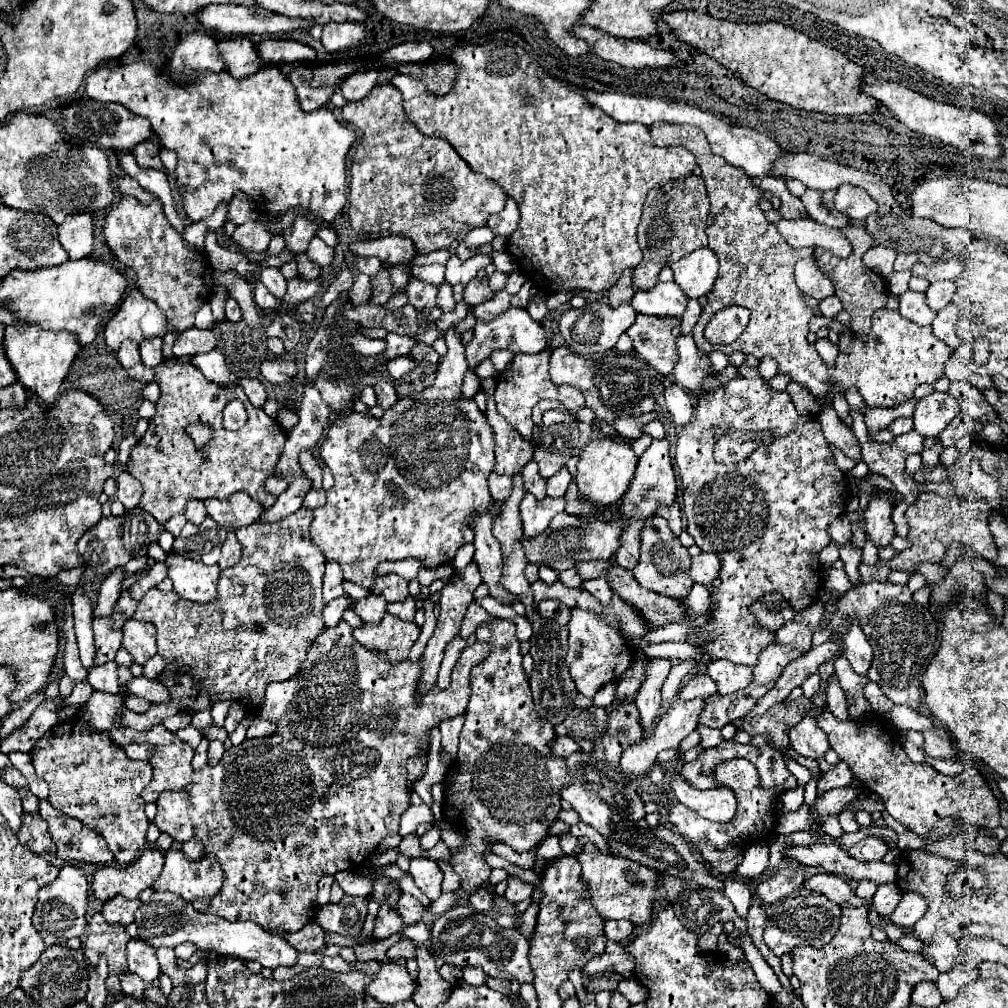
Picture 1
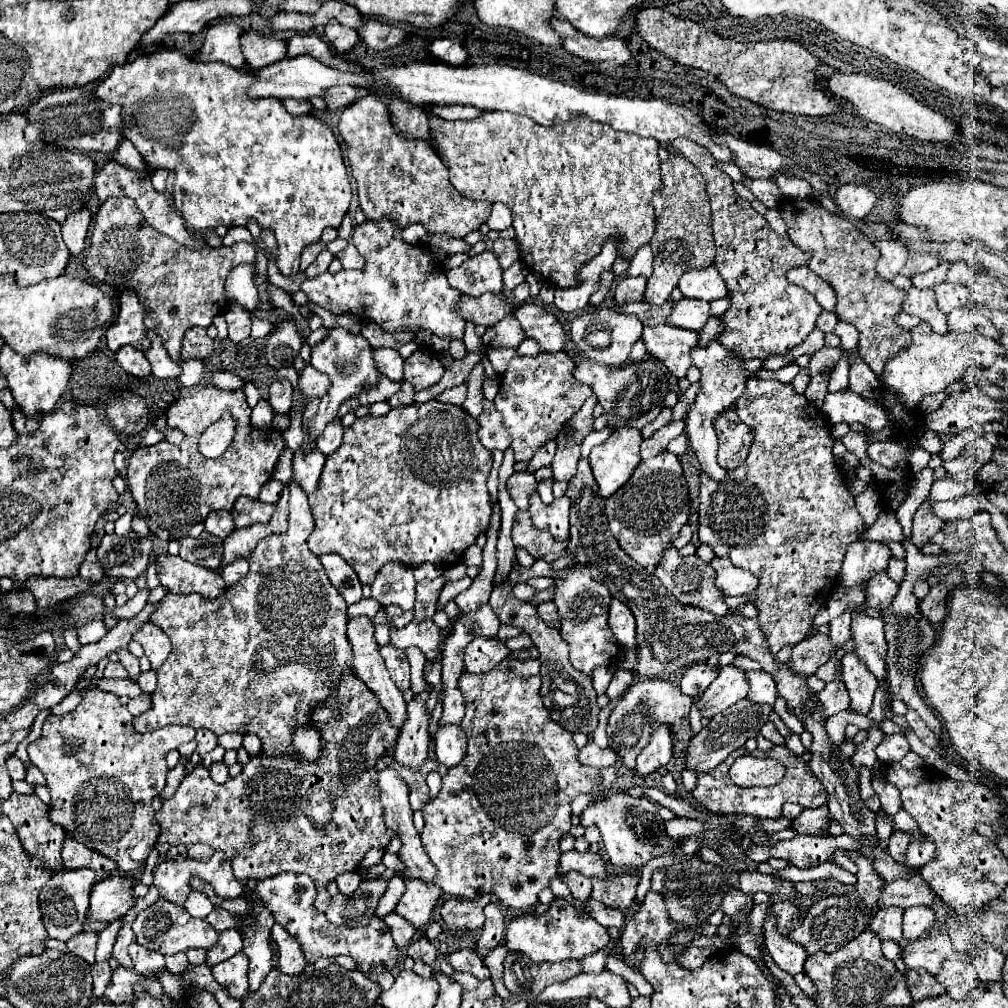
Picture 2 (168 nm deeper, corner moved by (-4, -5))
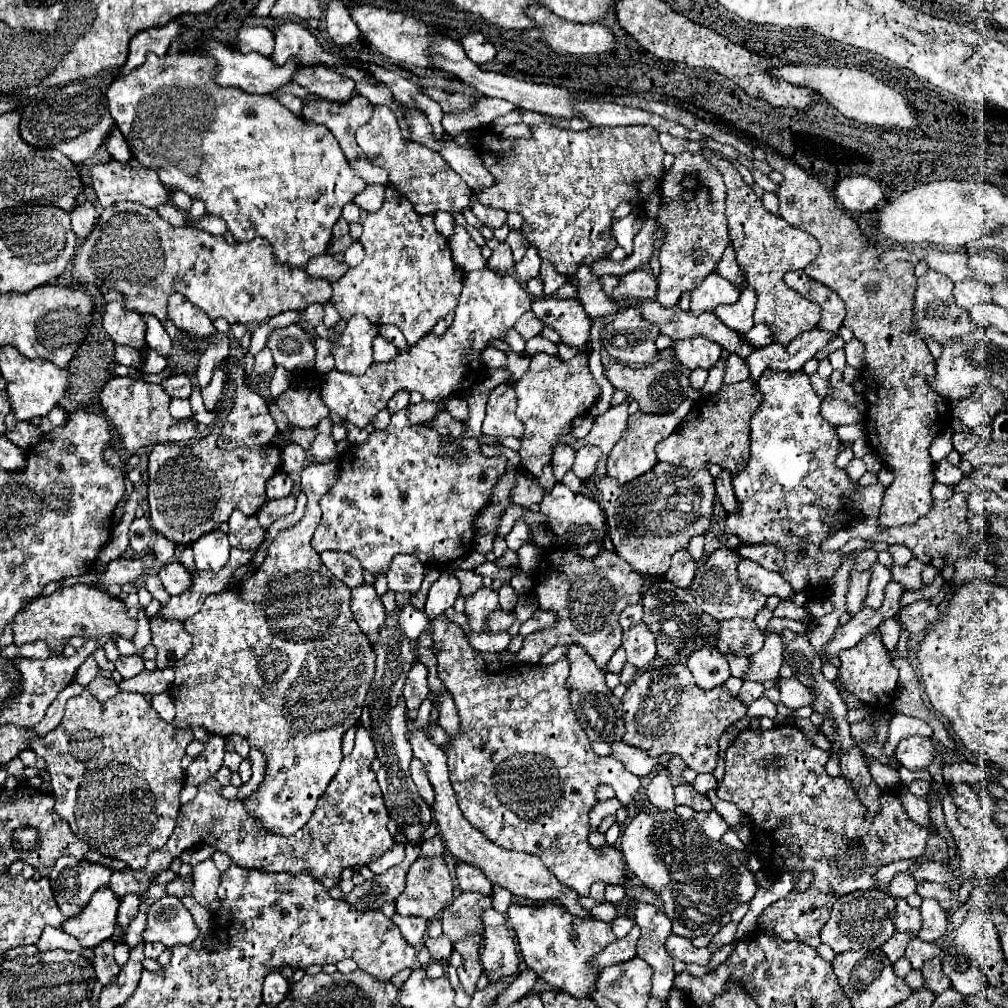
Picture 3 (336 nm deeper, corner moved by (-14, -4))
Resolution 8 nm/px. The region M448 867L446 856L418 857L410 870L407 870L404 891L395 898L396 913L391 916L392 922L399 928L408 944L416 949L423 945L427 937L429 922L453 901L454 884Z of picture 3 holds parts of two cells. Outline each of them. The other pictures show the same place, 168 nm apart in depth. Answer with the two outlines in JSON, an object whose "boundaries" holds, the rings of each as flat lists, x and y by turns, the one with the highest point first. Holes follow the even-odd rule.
{"boundaries":[[[420,856,415,859,410,870,407,870,404,891,395,898,396,913,407,917,422,917,429,922,436,918,453,901,454,884,448,867,446,856]],[[394,913,391,916,392,922,396,925,402,937,405,938,411,946,418,949,423,945,425,937,427,937,426,929,428,929,429,921,422,917,407,917]]]}

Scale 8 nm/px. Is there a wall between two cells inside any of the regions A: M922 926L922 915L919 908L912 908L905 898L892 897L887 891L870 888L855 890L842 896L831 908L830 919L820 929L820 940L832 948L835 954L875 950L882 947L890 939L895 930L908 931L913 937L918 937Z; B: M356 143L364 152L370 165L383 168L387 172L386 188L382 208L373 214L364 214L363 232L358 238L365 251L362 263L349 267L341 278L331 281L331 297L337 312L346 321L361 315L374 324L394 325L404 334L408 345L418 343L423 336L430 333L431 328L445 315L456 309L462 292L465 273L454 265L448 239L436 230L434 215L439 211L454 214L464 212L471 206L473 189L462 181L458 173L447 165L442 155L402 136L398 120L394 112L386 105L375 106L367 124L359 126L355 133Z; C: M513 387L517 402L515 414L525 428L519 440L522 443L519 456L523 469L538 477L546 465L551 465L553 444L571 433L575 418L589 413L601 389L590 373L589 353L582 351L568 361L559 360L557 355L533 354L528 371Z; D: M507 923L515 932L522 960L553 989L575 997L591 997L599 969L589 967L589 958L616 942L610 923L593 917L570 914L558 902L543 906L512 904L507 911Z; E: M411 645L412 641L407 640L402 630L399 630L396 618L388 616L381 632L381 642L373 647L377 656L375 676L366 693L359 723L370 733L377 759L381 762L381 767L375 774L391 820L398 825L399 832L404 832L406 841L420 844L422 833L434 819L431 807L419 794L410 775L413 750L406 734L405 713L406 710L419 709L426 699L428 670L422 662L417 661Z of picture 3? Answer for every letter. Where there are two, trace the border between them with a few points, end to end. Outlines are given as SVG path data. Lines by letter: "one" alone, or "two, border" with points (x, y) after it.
A: two, border (895, 897), (892, 913), (892, 922), (895, 929)
B: two, border (388, 186), (402, 195), (418, 213), (433, 215)
C: one
D: one
E: two, border (416, 661), (410, 666), (402, 686), (401, 694), (406, 709)

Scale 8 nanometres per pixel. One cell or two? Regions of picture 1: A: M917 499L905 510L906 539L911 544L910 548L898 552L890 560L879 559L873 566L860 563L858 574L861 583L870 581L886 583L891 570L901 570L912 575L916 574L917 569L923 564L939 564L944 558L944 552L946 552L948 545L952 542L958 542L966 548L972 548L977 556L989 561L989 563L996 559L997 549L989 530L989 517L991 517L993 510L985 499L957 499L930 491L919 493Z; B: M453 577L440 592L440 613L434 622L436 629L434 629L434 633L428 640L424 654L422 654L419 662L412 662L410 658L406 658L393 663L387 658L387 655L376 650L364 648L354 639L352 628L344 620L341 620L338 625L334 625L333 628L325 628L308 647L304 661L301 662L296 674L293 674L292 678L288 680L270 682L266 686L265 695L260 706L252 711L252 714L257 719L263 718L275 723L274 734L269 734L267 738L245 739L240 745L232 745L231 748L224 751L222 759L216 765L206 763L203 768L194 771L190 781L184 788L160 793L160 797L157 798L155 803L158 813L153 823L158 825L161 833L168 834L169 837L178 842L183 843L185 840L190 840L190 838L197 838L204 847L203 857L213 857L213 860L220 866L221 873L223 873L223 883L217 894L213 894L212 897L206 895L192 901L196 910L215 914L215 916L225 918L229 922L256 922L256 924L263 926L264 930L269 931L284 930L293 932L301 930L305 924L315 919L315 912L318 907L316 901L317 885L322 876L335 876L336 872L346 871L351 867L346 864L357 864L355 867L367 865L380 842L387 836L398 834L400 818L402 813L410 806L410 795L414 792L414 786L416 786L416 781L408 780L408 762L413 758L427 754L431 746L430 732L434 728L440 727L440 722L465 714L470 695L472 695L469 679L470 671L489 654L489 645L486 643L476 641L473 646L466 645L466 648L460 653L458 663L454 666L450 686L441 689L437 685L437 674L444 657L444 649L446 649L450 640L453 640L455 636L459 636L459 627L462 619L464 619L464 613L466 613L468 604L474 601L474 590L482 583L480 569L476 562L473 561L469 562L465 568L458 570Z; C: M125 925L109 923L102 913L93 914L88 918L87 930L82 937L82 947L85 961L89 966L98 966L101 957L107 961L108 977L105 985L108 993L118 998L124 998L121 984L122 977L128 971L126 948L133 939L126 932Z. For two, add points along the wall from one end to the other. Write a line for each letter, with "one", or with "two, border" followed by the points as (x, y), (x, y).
A: one
B: two, border (419, 660), (422, 671), (420, 687), (424, 691), (436, 685)
C: one

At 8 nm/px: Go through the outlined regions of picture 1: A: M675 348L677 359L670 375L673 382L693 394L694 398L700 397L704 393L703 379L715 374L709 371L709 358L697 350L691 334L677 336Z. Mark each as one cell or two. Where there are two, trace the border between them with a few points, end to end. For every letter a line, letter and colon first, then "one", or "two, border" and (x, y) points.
A: one

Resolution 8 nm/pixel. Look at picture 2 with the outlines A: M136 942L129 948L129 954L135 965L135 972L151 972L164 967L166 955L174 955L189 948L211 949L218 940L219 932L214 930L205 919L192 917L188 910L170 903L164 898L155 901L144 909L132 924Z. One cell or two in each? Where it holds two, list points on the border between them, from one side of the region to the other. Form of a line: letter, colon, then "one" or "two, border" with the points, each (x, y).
A: two, border (136, 942), (150, 948), (164, 955)

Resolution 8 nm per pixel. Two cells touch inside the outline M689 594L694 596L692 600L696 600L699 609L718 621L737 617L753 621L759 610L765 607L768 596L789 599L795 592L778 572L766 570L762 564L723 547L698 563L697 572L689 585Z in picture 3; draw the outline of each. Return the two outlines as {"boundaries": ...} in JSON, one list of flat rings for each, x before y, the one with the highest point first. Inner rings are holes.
{"boundaries":[[[727,547,717,548,711,552,708,559,703,559,697,565,697,572,692,577,689,585,689,594,694,596,696,605,699,609,710,614,718,621,730,620,730,618,742,618,754,620,762,608,765,607,767,596,756,592,744,591,741,585,737,584,737,564,741,559,736,551,729,550]],[[741,557,737,564,737,584,742,590,756,592,764,596,779,596,779,598,789,599,794,590,789,583,784,580,781,574,772,570,766,570,762,564]]]}

